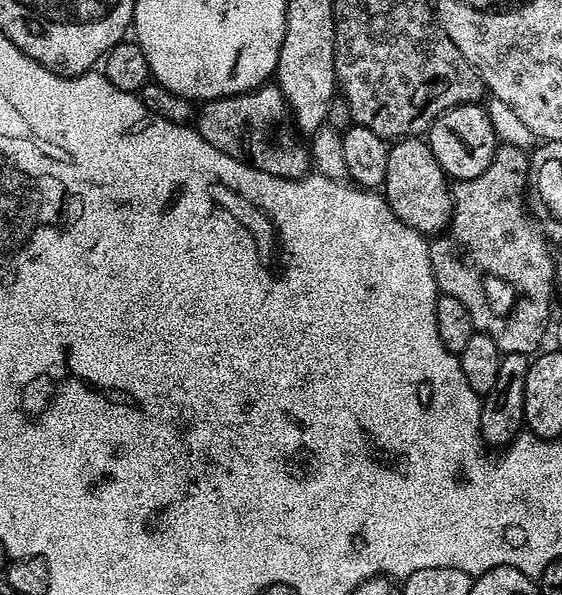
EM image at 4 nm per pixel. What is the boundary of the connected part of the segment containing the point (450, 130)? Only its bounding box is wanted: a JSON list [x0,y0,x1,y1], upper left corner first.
[428,102,500,182]

